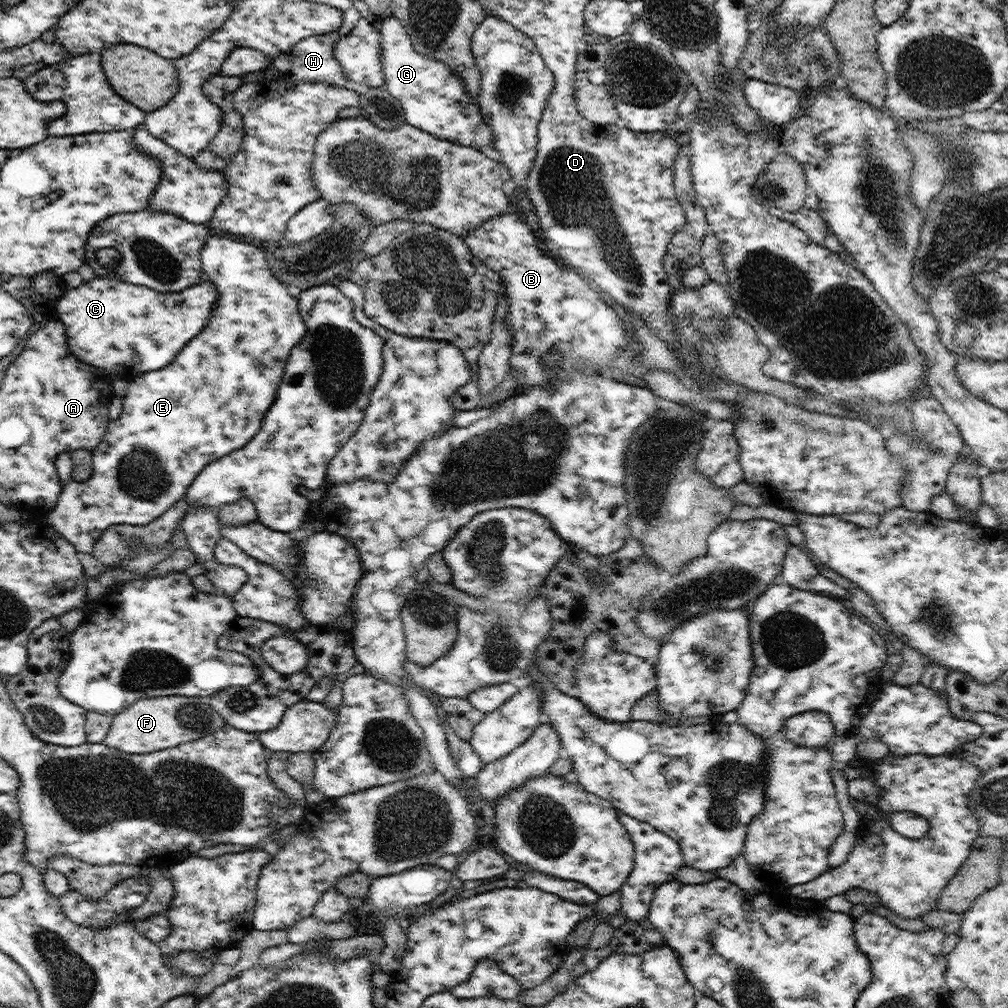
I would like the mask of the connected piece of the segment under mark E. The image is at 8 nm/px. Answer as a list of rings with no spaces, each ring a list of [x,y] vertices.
[[[219,232],[218,235],[210,235],[206,244],[201,250],[201,263],[204,274],[216,285],[218,290],[218,300],[212,309],[208,323],[204,329],[198,333],[190,342],[187,342],[179,351],[178,356],[174,358],[170,365],[164,366],[160,370],[150,370],[148,372],[137,375],[137,377],[129,382],[126,394],[123,396],[123,409],[116,413],[108,424],[108,430],[104,433],[101,443],[93,450],[93,469],[90,478],[83,480],[81,483],[65,482],[62,492],[58,497],[54,510],[49,511],[47,523],[62,535],[72,546],[75,546],[77,552],[93,552],[93,544],[100,538],[100,535],[112,525],[140,525],[150,524],[154,519],[164,514],[170,507],[175,505],[181,498],[185,497],[187,490],[190,488],[192,481],[197,474],[202,472],[206,465],[230,454],[233,450],[241,449],[255,434],[258,434],[264,422],[264,414],[270,410],[270,406],[274,404],[276,392],[280,386],[288,358],[292,350],[299,344],[307,333],[307,327],[300,315],[299,303],[294,296],[290,296],[288,288],[283,282],[280,282],[266,268],[268,264],[268,256],[255,245],[238,242],[227,238],[226,234]]]

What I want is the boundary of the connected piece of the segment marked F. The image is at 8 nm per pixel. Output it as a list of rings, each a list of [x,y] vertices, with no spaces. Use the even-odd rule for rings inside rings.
[[[190,696],[141,698],[113,716],[103,743],[128,754],[148,754],[214,734],[225,724],[225,720],[205,698]]]

